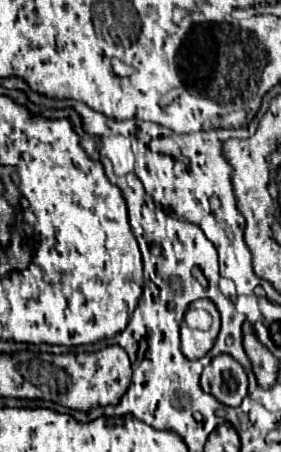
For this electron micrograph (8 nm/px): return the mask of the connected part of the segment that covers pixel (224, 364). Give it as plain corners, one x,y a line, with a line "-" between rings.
219,354
213,358
203,368
199,384
203,392
215,396
225,406
239,406
247,396
247,374
229,354

